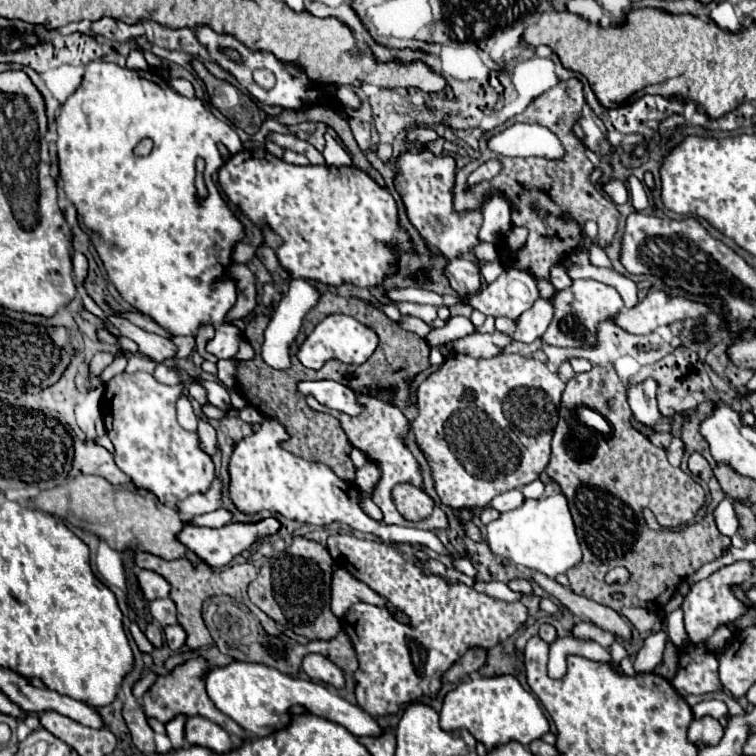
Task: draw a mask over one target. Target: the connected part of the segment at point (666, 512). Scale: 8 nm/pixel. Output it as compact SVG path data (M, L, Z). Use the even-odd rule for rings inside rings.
M592 367L592 371L570 379L562 395L560 411L560 431L564 433L564 439L554 441L546 473L568 499L584 553L582 565L566 573L572 591L616 611L622 607L642 607L648 611L662 609L662 587L666 605L666 601L670 601L678 585L688 575L698 571L704 563L718 559L724 549L730 547L730 539L718 533L712 515L714 507L724 499L712 467L700 453L690 455L688 469L708 483L712 491L712 505L700 523L680 531L670 531L694 519L696 511L706 501L706 493L680 467L672 467L668 463L664 449L654 447L630 425L632 413L626 399L626 385L618 379L616 371L606 367ZM576 407L588 407L602 413L612 429L610 437L580 423L576 417ZM644 507L654 511L658 523L666 529L652 531L642 517ZM618 565L624 565L632 573L628 585L606 585L606 571ZM614 593L624 597L614 599Z

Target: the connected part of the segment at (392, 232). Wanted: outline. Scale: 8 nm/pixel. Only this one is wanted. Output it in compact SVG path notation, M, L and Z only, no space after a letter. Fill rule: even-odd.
M244 149L232 155L220 167L218 183L224 195L240 209L246 219L250 219L258 229L268 225L274 233L284 239L284 245L276 249L276 255L290 279L320 281L324 285L334 287L342 283L358 287L376 287L382 285L386 277L396 275L400 251L416 251L410 235L400 227L394 197L358 167L298 167L274 157L266 149Z

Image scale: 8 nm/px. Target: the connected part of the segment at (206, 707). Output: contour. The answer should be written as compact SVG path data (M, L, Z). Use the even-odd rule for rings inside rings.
M196 657L196 659L188 659L182 665L174 667L172 673L168 673L168 675L160 675L156 679L156 683L144 695L144 711L146 711L146 715L154 717L154 719L158 719L162 723L172 721L178 715L186 715L186 717L200 715L200 717L206 717L206 719L218 723L230 735L236 735L238 741L244 741L248 737L246 731L238 723L234 723L228 715L224 715L222 711L218 711L216 705L210 701L210 697L206 693L206 687L204 687L204 675L208 671L210 671L208 661L204 657Z

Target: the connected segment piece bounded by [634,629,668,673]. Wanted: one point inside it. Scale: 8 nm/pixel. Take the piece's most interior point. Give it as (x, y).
(649, 656)

